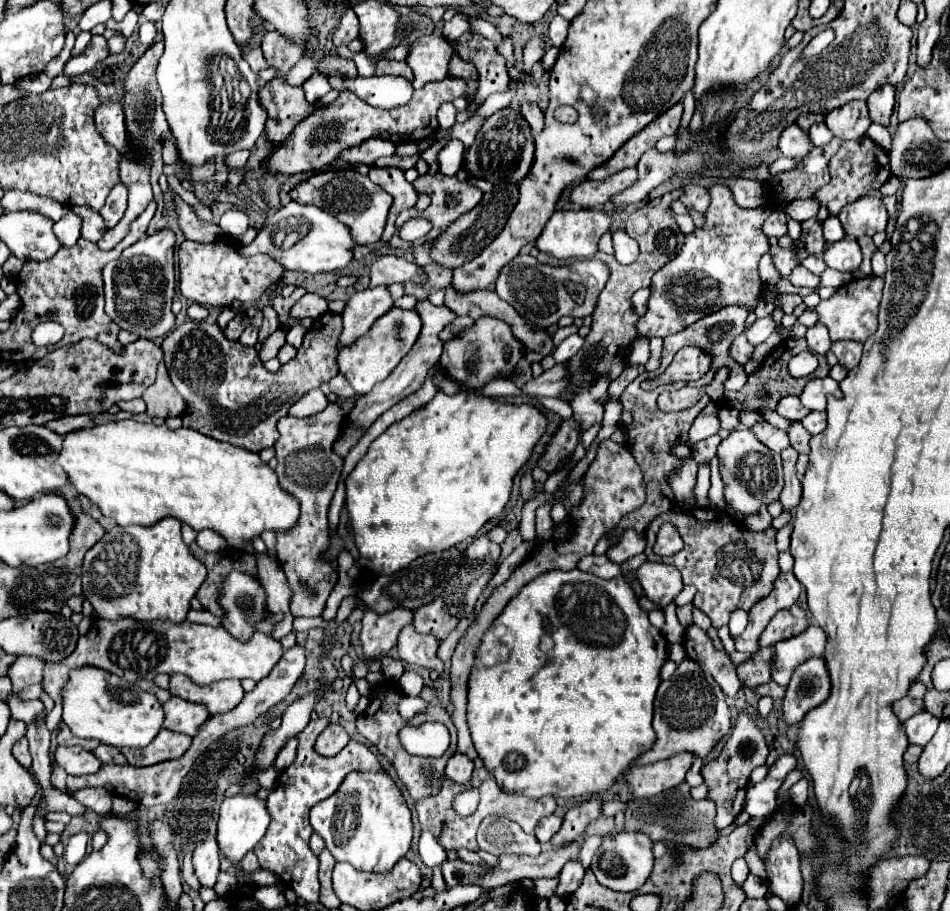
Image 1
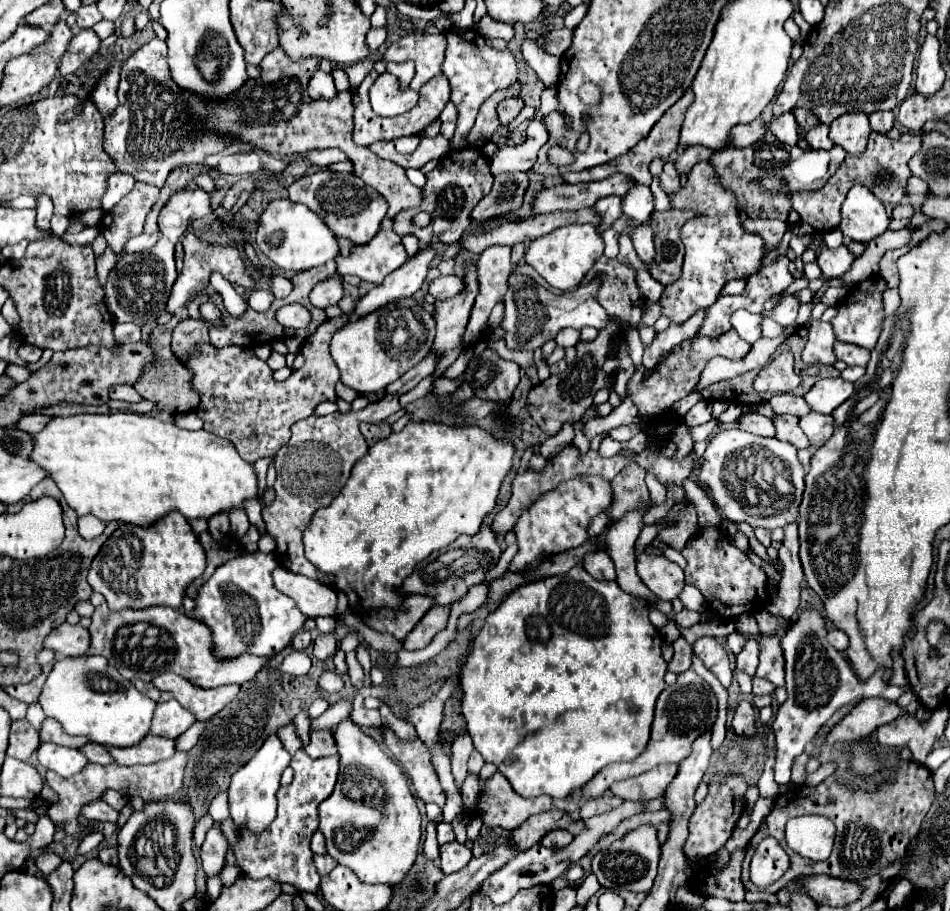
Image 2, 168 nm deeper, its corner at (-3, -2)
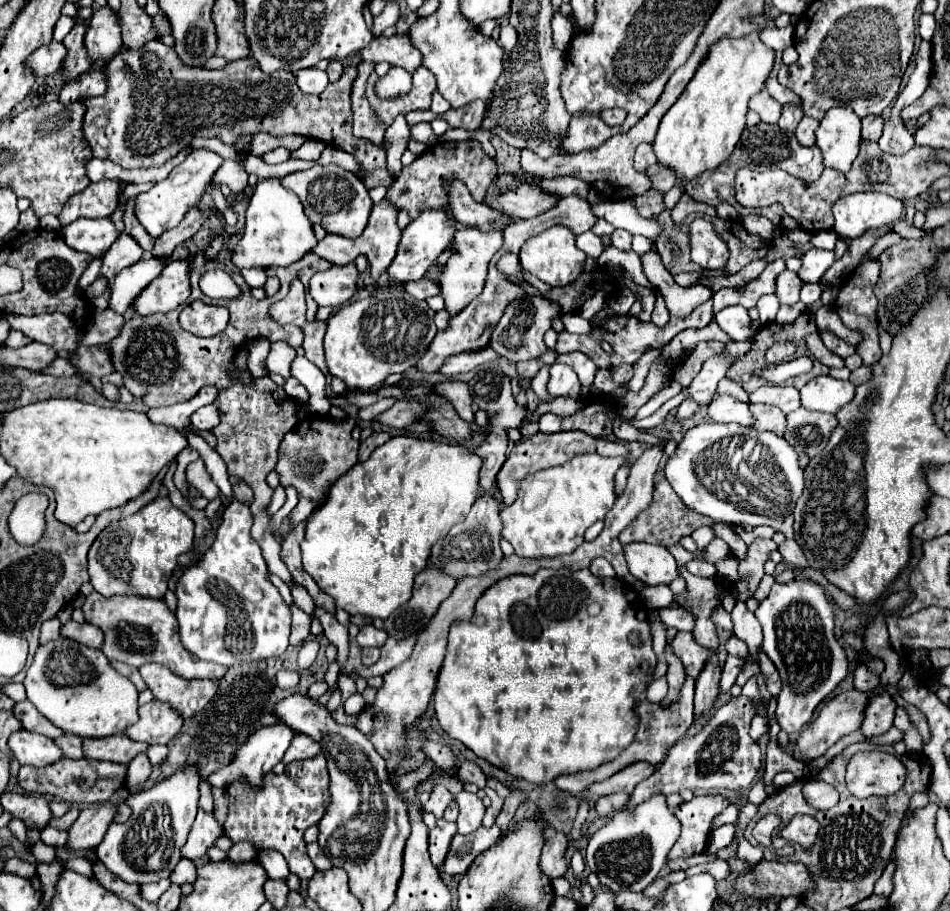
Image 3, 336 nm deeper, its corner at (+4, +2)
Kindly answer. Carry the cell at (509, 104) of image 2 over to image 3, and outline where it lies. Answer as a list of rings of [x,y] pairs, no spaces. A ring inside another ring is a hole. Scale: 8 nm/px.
[[[477,99],[461,109],[449,109],[443,119],[449,123],[449,127],[463,127],[463,129],[477,129],[481,127],[485,115],[489,109],[489,101]]]

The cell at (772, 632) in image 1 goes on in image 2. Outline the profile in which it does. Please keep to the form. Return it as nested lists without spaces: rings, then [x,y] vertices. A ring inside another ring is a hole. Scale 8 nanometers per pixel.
[[[764,609],[762,611],[758,611],[756,615],[756,621],[758,621],[758,625],[760,625],[760,631],[762,633],[776,633],[776,631],[784,631],[786,627],[788,627],[788,623],[790,621],[786,621],[786,619],[780,619],[780,617],[772,617],[770,613],[766,613]]]

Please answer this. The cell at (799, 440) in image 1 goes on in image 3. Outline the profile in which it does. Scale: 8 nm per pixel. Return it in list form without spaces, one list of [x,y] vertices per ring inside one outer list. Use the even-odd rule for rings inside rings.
[[[751,403],[749,405],[753,417],[757,419],[753,429],[757,431],[775,431],[777,435],[785,433],[785,413],[773,405],[763,405],[763,403]]]

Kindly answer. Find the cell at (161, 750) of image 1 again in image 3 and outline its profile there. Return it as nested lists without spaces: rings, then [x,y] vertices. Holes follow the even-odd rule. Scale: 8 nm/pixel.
[[[125,733],[101,739],[85,739],[85,757],[97,761],[113,761],[113,763],[131,763],[139,753],[145,753],[149,743],[139,743],[129,739]],[[113,757],[113,759],[105,759]]]

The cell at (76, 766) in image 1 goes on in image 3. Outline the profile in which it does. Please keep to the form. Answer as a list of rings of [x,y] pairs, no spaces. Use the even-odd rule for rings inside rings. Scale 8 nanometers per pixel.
[[[25,729],[23,733],[13,733],[13,737],[9,737],[9,747],[21,765],[47,767],[63,759],[63,751],[53,743],[53,739]]]

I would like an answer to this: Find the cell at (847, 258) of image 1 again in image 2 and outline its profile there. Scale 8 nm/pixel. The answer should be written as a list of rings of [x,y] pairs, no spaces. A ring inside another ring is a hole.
[[[840,245],[838,249],[828,249],[828,247],[824,247],[824,249],[818,253],[818,257],[816,257],[816,263],[818,263],[818,267],[822,269],[822,275],[820,275],[820,277],[832,279],[832,277],[844,275],[844,273],[850,269],[850,265],[852,265],[854,259],[856,259],[856,257],[848,251],[846,245]]]

